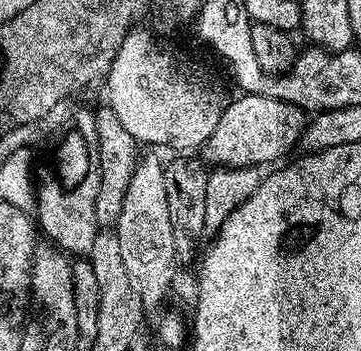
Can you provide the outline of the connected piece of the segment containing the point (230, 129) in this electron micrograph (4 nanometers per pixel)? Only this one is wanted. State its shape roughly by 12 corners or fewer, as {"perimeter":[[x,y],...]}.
{"perimeter":[[253,93],[229,100],[209,166],[264,167],[303,138],[306,113]]}

